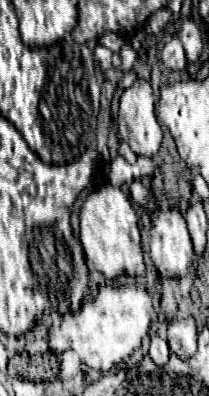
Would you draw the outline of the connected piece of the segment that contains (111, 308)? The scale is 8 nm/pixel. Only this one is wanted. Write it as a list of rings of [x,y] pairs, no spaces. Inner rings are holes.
[[[100,287],[92,301],[84,303],[80,311],[66,313],[60,319],[60,327],[52,325],[50,351],[64,351],[72,347],[80,359],[98,371],[110,371],[114,365],[124,361],[134,349],[140,347],[150,325],[160,319],[156,309],[158,297],[144,287]]]

